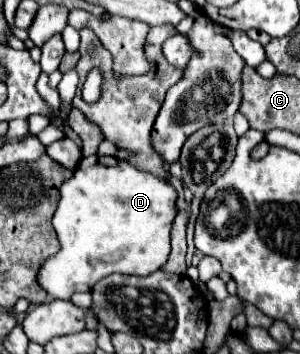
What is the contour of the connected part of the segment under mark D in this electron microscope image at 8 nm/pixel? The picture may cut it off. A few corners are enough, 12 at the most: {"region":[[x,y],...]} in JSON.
{"region":[[84,157],[60,187],[56,299],[170,255],[174,185]]}

